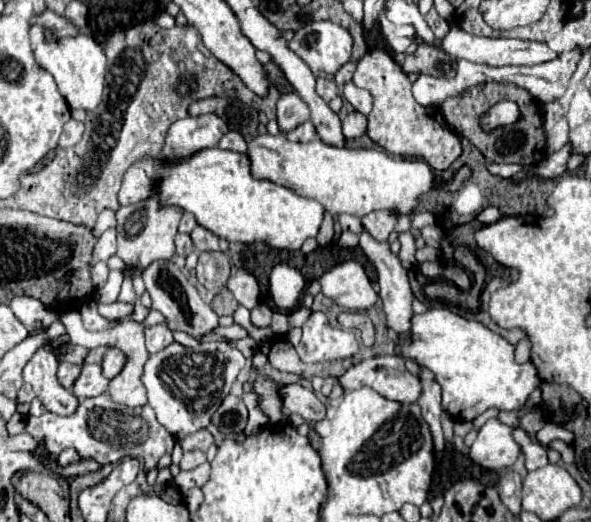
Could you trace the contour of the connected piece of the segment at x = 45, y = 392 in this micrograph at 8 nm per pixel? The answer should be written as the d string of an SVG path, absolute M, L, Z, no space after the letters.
M48 340L42 348L38 348L38 352L28 360L28 364L24 366L24 382L28 382L36 396L40 398L40 402L44 404L44 408L48 412L60 414L60 416L68 416L76 410L78 400L76 396L66 390L64 386L60 386L56 372L58 372L58 356L72 352L76 346L72 342L64 342L58 348L54 346L52 340Z

